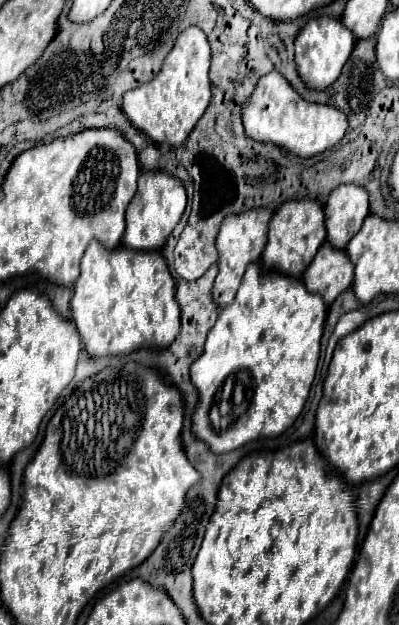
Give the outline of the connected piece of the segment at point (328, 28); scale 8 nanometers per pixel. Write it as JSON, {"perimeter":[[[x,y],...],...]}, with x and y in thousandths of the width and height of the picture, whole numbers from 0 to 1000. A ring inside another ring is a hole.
{"perimeter":[[[802,26],[767,35],[767,42],[742,58],[742,106],[747,118],[767,128],[772,141],[817,141],[827,138],[847,122],[857,106],[867,102],[882,77],[887,77],[892,58],[857,38],[852,29],[832,26]]]}

